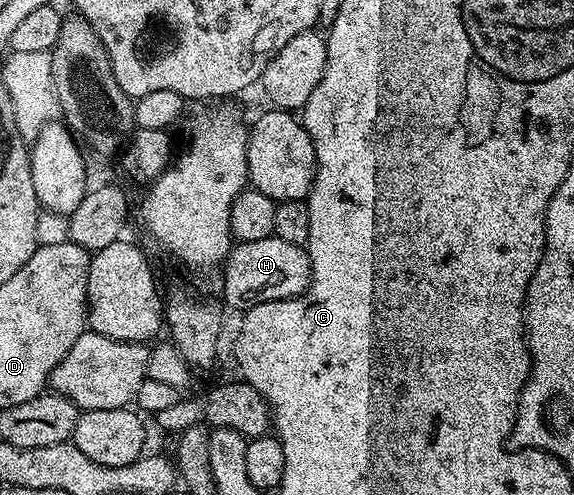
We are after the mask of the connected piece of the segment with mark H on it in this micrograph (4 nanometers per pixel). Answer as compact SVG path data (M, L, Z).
M275 237L237 242L225 257L224 270L225 283L221 286L225 293L224 305L244 312L255 304L297 298L305 293L309 286L309 251L304 246L287 244L287 240Z

